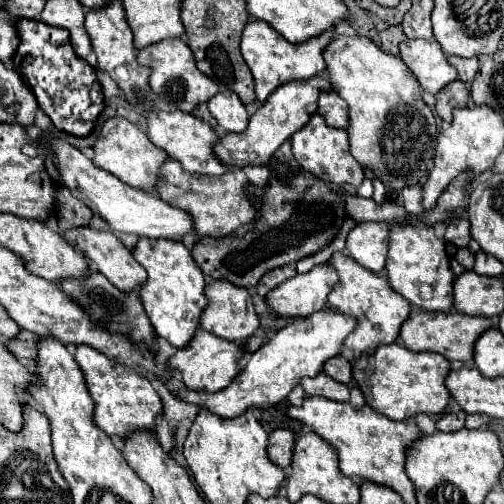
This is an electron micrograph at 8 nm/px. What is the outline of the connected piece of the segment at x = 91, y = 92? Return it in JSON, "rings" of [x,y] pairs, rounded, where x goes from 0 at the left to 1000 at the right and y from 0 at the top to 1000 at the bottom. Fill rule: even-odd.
{"rings":[[[34,38],[30,54],[38,62],[42,85],[38,85],[38,97],[30,101],[26,133],[42,149],[46,165],[69,188],[77,212],[97,228],[97,236],[105,240],[105,248],[117,260],[129,260],[129,264],[141,264],[141,268],[157,268],[157,272],[177,268],[185,260],[185,252],[188,252],[188,240],[192,240],[196,224],[204,220],[204,185],[200,185],[200,169],[196,169],[192,153],[188,153],[188,137],[169,117],[157,117],[149,109],[149,101],[141,101],[141,85],[137,85],[133,62],[101,54],[93,46],[69,42],[69,38]]]}

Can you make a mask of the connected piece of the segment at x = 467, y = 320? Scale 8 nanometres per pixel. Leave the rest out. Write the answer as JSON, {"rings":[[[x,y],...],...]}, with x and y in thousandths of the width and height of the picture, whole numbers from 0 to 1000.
{"rings":[[[815,613],[812,629],[796,645],[796,673],[812,696],[839,700],[839,696],[859,696],[879,704],[883,712],[899,716],[931,716],[938,708],[938,685],[946,669],[978,649],[974,633],[958,629],[927,629],[911,617],[887,617],[887,621],[859,621],[859,617],[839,617],[839,613]]]}

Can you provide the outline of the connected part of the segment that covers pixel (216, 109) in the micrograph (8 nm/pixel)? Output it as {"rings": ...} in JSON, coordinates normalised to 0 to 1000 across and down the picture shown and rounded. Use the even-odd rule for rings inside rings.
{"rings":[[[438,181],[411,208],[415,208],[419,228],[431,236],[435,252],[442,260],[478,264],[490,252],[494,228],[486,220],[486,208],[478,204],[478,196],[466,185]]]}

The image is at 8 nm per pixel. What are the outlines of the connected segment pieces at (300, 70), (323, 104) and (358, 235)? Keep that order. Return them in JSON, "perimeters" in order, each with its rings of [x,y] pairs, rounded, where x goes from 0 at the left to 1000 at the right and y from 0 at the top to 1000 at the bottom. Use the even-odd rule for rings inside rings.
{"perimeters":[[[[506,38],[494,42],[490,58],[482,62],[482,77],[478,77],[478,105],[482,105],[490,133],[502,145],[510,200],[522,204],[562,165],[573,165],[573,161],[585,161],[585,157],[617,157],[621,149],[641,141],[645,121],[641,121],[637,101],[649,89],[653,77],[661,77],[661,62],[645,62],[633,73],[609,77],[593,89],[589,85],[581,89],[569,77],[562,77],[546,58],[538,58],[530,46],[506,42]]],[[[637,181],[629,200],[629,224],[657,252],[688,252],[688,204],[665,181]]],[[[712,442],[692,458],[685,494],[712,526],[752,542],[764,530],[772,490],[768,466],[772,466],[768,442]]]]}

